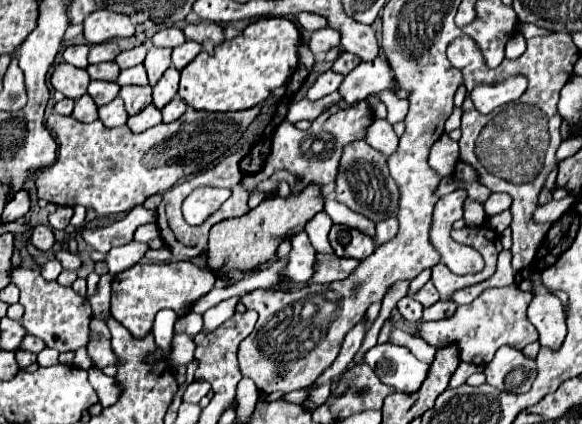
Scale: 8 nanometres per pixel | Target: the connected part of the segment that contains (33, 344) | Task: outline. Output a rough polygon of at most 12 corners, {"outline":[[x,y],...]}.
{"outline":[[24,336],[20,348],[38,354],[46,344],[38,338]]}

